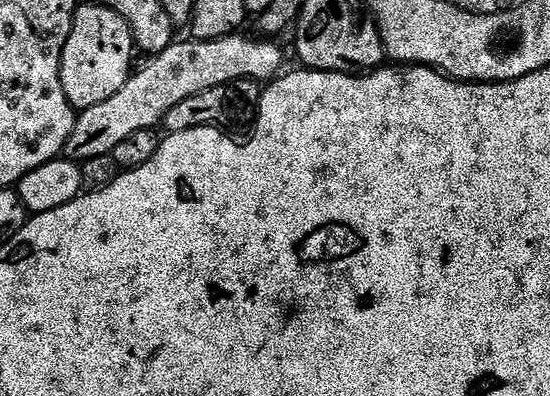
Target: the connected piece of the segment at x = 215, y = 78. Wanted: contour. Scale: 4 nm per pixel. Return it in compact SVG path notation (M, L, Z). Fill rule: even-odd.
M234 34L218 40L186 38L182 44L180 41L167 46L167 50L163 50L163 54L146 59L145 65L142 68L140 65L130 75L123 90L119 90L119 94L107 98L107 102L99 102L99 106L82 108L77 112L77 121L71 130L71 138L67 138L65 143L64 159L84 162L100 156L112 156L115 146L119 146L119 142L125 141L130 134L136 134L138 130L147 130L148 128L156 129L164 121L167 110L179 106L179 102L191 98L194 94L203 94L203 90L211 90L211 86L223 86L232 80L272 81L282 71L281 63L285 60L280 46L277 45L280 43L269 38L258 38L256 35L253 35L254 37L245 35Z

